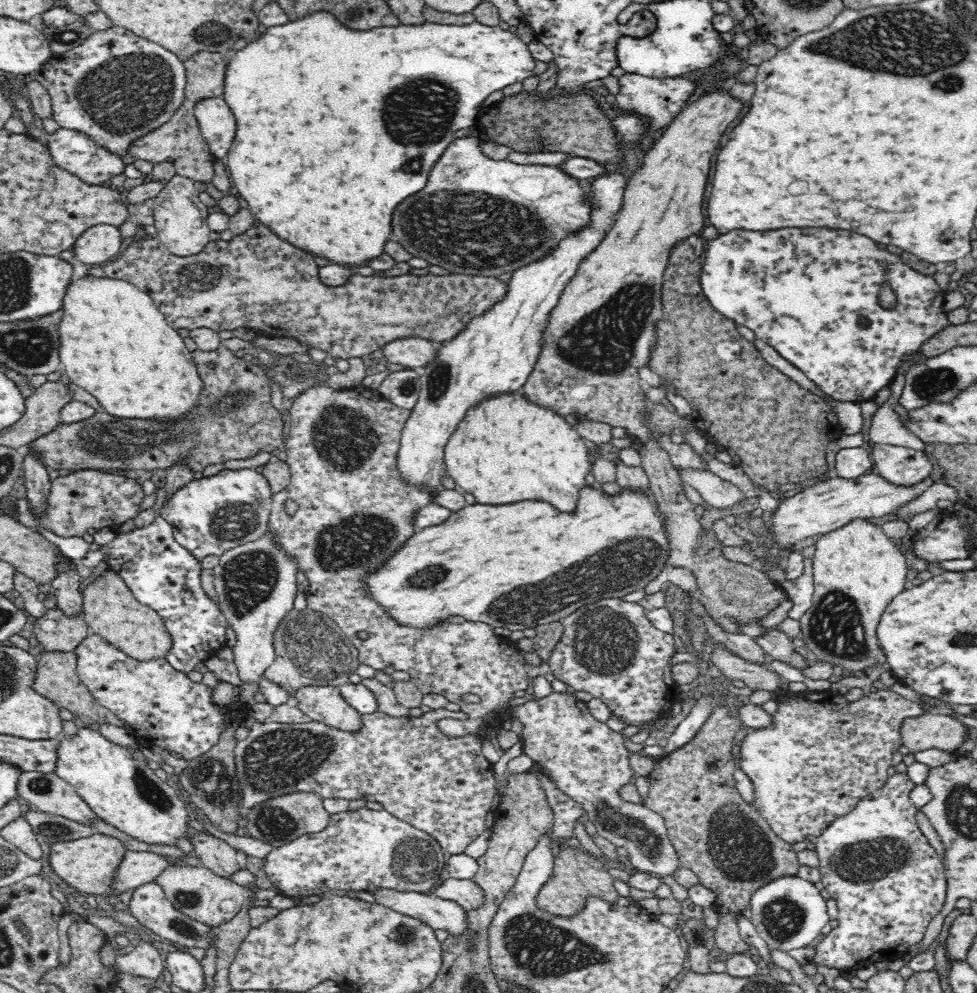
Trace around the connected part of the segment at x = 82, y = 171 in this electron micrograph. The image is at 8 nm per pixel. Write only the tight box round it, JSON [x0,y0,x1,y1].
[44,127,127,186]

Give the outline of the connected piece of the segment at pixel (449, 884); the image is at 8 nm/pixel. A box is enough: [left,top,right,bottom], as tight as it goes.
[431,875,484,911]

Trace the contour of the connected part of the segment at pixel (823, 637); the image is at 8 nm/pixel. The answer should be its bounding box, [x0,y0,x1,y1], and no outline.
[800,517,908,674]

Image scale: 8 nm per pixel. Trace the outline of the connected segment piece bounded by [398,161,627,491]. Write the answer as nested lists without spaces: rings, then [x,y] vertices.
[[[614,161],[601,163],[601,166],[604,170],[592,179],[585,192],[584,201],[588,203],[588,209],[590,209],[588,226],[582,230],[574,230],[574,232],[570,230],[560,240],[560,244],[556,244],[556,248],[543,254],[532,264],[526,264],[526,266],[514,270],[510,274],[508,282],[505,283],[503,297],[494,302],[491,307],[483,310],[480,315],[474,315],[468,320],[452,340],[436,344],[432,360],[429,360],[428,364],[420,369],[421,390],[416,406],[411,410],[411,414],[404,424],[398,450],[398,469],[402,471],[403,476],[409,482],[428,485],[436,491],[443,488],[440,485],[440,480],[447,475],[443,463],[443,450],[456,425],[464,418],[467,408],[490,395],[522,391],[540,358],[540,354],[542,354],[546,328],[550,322],[550,312],[558,306],[564,288],[576,277],[584,258],[600,247],[607,236],[606,230],[613,226],[614,218],[621,210],[627,186],[626,174],[620,167],[614,166]]]

